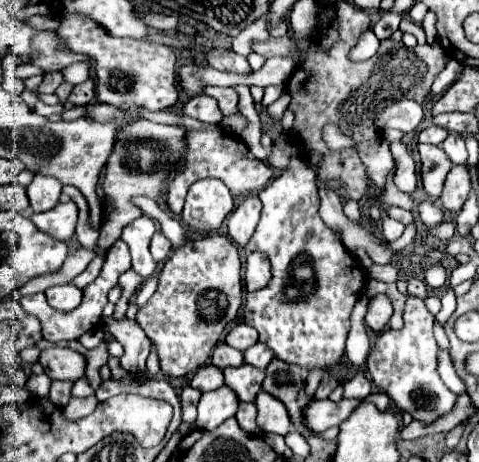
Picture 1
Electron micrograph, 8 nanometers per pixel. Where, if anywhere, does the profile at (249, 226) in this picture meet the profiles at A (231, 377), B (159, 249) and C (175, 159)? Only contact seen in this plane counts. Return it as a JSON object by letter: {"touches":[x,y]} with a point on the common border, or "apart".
{"A":"apart","B":"apart","C":"apart"}

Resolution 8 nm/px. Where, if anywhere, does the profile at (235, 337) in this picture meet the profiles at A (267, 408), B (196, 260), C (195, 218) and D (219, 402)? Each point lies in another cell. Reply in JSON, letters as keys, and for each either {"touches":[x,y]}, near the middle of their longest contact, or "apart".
{"A":"apart","B":{"touches":[224,332]},"C":"apart","D":"apart"}

